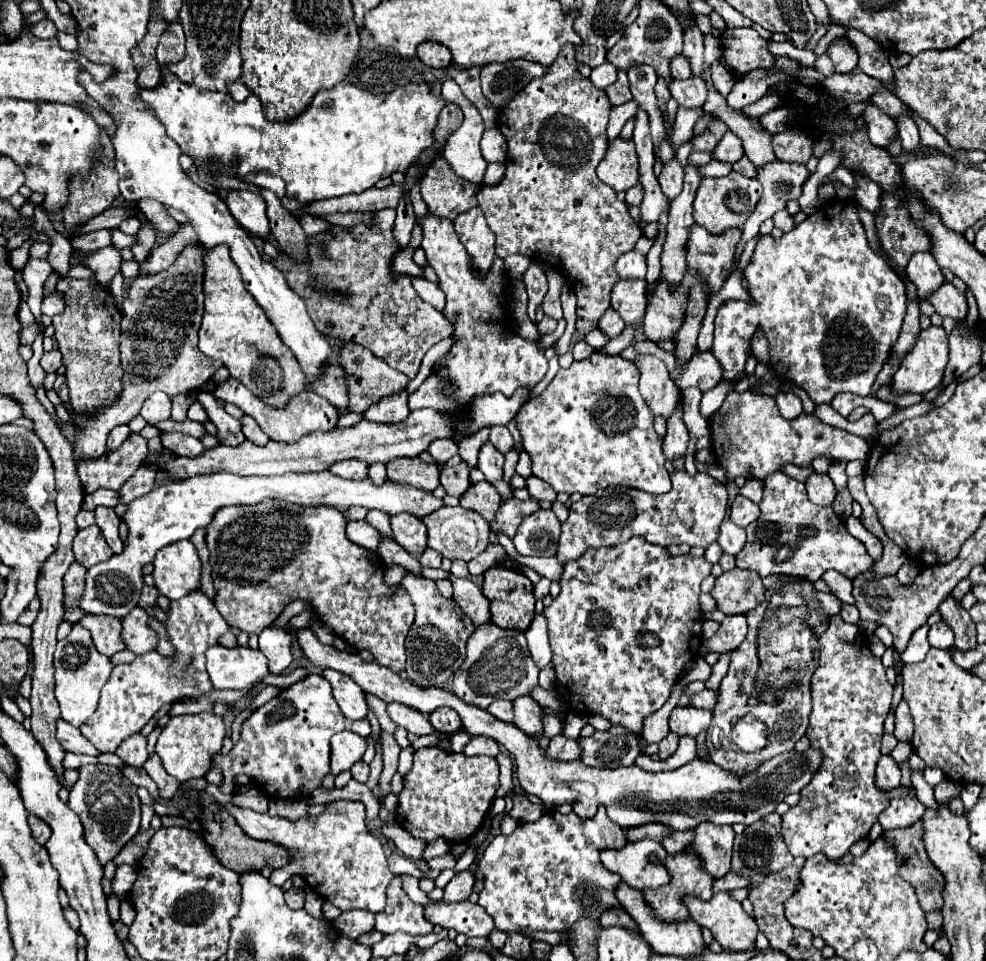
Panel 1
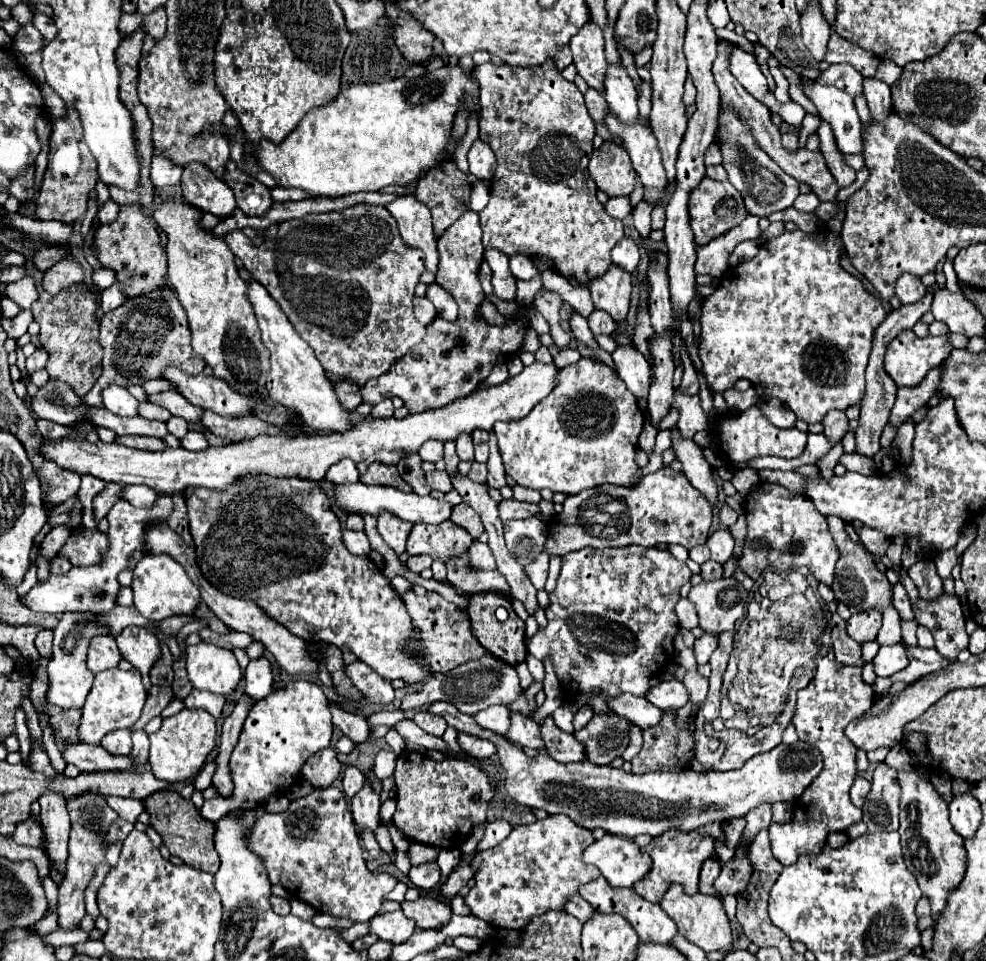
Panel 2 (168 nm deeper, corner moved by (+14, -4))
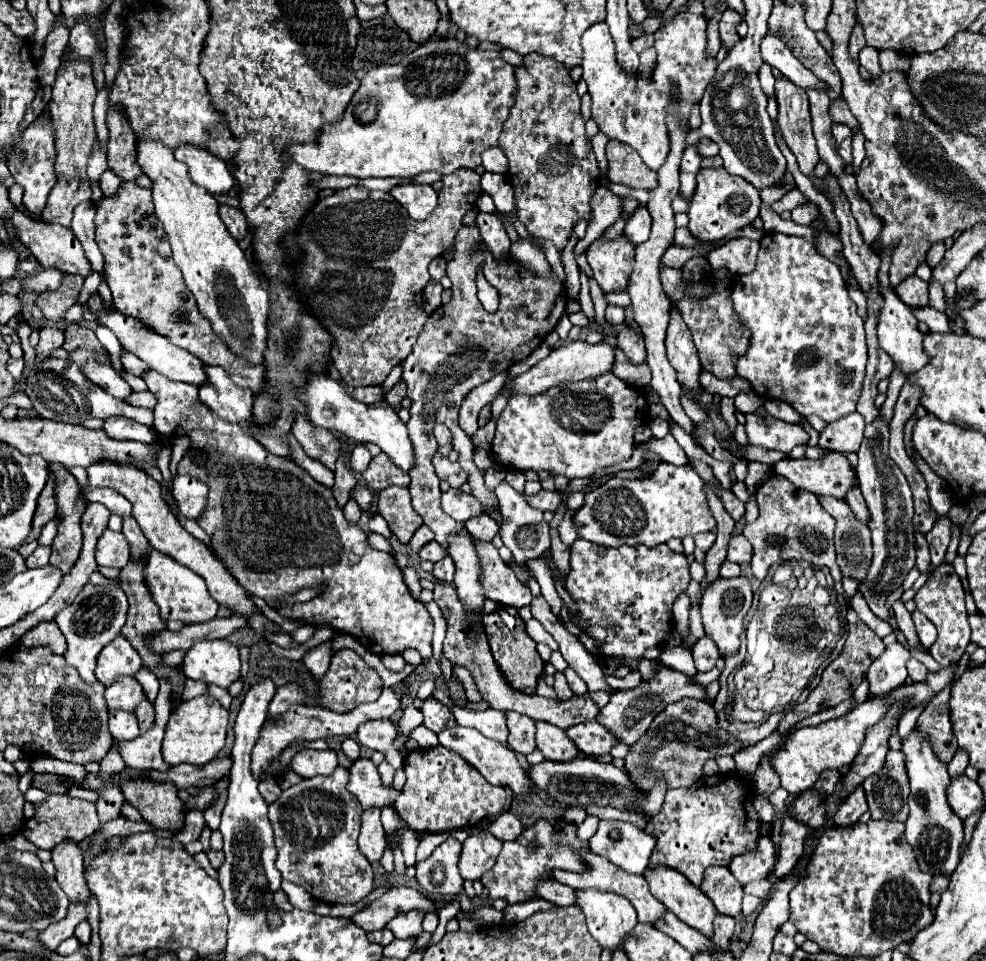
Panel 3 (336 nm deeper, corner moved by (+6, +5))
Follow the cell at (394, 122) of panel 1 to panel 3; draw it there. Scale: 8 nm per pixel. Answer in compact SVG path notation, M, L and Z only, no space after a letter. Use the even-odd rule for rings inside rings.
M431 38L399 64L369 70L343 116L333 124L325 124L313 144L287 146L285 156L305 170L321 172L323 176L351 178L413 178L429 170L451 174L457 168L477 168L481 154L497 146L503 122L513 104L513 88L513 66L507 64L499 52L469 48L465 42L451 38Z

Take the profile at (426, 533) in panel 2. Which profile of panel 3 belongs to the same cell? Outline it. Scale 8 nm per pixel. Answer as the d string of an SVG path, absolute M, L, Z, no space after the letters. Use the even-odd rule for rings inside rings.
M423 524L415 534L413 534L413 538L411 538L411 542L409 542L409 546L411 546L411 550L413 552L419 552L427 542L431 542L435 536L433 536L433 532Z

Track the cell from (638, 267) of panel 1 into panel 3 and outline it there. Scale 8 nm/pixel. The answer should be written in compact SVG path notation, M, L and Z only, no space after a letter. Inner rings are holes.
M641 206L633 214L633 218L627 222L625 238L637 246L637 244L641 244L641 242L645 242L649 238L649 228L651 228L651 216L649 216L647 208Z

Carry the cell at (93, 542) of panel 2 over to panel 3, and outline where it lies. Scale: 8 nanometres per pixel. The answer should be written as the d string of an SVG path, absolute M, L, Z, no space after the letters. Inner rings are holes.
M105 530L97 540L95 558L99 566L123 568L129 562L129 544L121 532Z

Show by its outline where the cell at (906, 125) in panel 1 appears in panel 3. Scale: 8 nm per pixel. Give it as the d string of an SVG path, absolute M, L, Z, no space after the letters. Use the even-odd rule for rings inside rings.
M869 46L863 48L863 52L859 54L859 64L865 70L869 70L873 78L879 78L883 74L881 64L879 64L879 50L875 50L875 48L869 48Z

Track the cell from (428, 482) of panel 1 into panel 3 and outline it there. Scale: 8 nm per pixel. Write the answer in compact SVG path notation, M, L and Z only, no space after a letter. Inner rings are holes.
M383 452L371 460L369 468L361 476L367 482L367 486L377 492L381 492L389 486L407 486L409 484L409 474L403 472L401 468L393 466L389 456L385 456Z

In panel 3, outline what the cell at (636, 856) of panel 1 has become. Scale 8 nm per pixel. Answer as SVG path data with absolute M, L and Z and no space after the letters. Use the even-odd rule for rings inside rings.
M601 820L595 836L589 840L589 848L593 854L605 856L629 874L643 874L655 848L655 840L633 824Z

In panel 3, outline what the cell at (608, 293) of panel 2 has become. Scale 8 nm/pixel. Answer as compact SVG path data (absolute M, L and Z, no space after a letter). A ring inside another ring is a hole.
M625 236L611 242L599 238L589 246L587 260L605 294L627 290L633 272L633 252L635 246L629 244Z

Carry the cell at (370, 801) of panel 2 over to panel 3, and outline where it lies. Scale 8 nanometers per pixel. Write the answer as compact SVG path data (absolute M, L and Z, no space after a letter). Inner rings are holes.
M367 808L361 816L361 834L359 834L359 848L367 856L369 862L377 862L387 848L385 830L381 824L381 810Z

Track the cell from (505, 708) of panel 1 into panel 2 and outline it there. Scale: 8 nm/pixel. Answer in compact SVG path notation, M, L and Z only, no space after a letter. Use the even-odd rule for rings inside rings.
M491 705L491 707L483 709L481 713L477 713L473 719L477 721L479 727L507 737L507 731L509 731L509 711L507 711L507 707Z

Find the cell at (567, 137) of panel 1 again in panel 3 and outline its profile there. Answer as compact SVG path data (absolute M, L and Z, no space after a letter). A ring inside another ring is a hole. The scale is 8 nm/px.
M539 54L523 56L523 64L515 66L517 92L513 94L515 104L509 110L509 118L503 124L499 136L499 146L503 148L509 170L507 178L513 182L515 190L515 214L523 222L529 236L549 240L557 246L559 252L569 244L573 228L579 220L589 222L593 218L591 198L599 188L599 164L593 154L593 146L585 134L585 120L581 116L581 98L577 94L575 82L569 76L569 70L557 62Z

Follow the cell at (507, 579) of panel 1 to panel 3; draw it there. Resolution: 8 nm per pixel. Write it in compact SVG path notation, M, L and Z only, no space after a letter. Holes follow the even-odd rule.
M485 614L483 616L483 626L485 626L485 632L489 636L489 646L491 646L491 652L493 652L493 658L499 666L499 670L505 674L505 678L511 682L513 688L517 690L523 690L527 694L535 692L535 684L537 684L537 676L543 672L543 666L545 662L541 660L541 656L537 654L535 650L535 642L533 638L527 634L525 630L525 622L519 620L519 624L511 630L503 624L501 616L499 614Z

